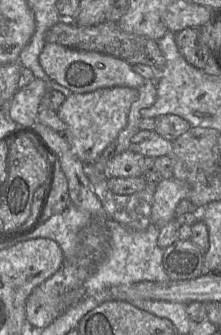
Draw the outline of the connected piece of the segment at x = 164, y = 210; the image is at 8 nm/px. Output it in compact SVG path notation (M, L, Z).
M162 179L156 184L156 191L152 204L151 223L163 227L168 222L175 220L175 209L178 203L186 199L188 185L172 179Z

